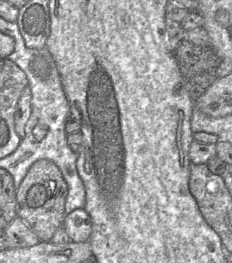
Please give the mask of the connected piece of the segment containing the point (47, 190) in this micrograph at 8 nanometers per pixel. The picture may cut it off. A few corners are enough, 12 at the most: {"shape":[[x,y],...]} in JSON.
{"shape":[[48,159],[29,168],[16,212],[51,241],[66,216],[68,186]]}

